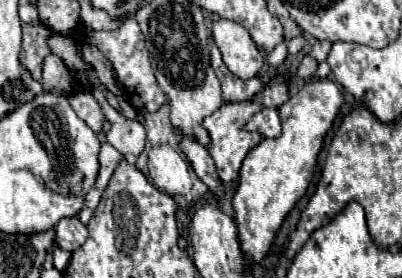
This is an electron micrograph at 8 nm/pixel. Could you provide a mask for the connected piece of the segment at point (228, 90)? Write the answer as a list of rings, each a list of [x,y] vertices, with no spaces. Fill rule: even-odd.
[[[210,38],[210,62],[212,62],[212,68],[222,84],[222,94],[224,94],[224,100],[226,102],[240,102],[240,100],[250,100],[254,94],[258,94],[262,88],[264,88],[264,82],[260,76],[256,78],[250,78],[250,80],[242,80],[238,76],[234,76],[226,64],[222,62],[222,56],[220,56],[220,50],[218,46],[212,42]]]

